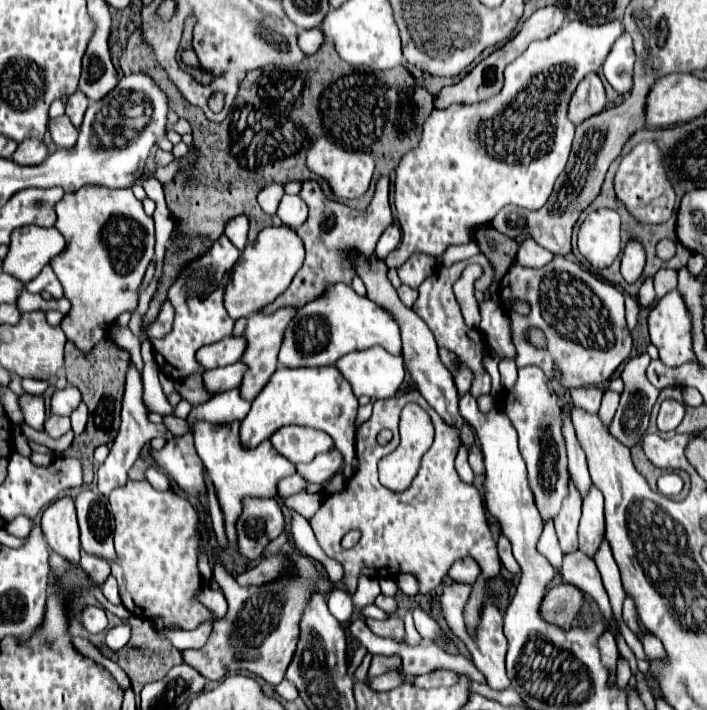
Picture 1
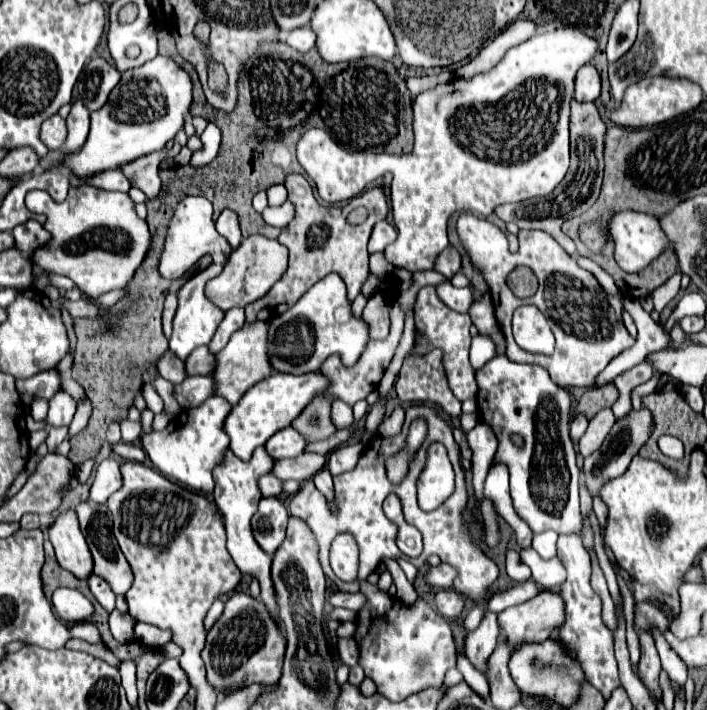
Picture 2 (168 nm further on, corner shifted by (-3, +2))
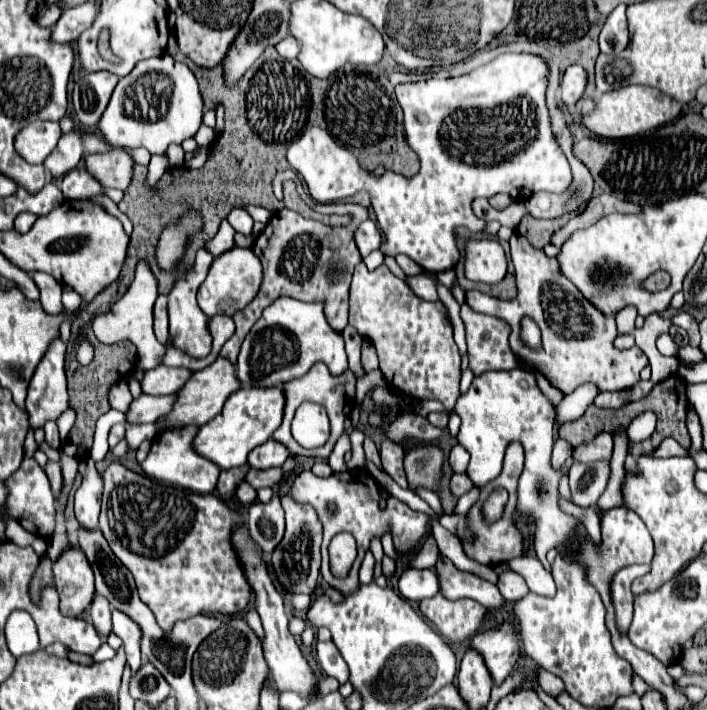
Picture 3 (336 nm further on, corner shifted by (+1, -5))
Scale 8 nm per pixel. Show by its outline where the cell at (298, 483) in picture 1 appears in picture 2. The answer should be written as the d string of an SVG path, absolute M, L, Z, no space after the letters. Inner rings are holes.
M274 474L262 476L258 484L262 488L262 496L280 496L282 494L282 480L278 480Z

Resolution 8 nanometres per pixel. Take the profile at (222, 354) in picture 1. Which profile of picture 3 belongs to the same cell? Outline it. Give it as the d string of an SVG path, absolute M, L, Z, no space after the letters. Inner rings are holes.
M154 367L150 371L144 371L142 377L142 393L146 395L172 395L176 393L186 379L190 379L192 371L184 367Z

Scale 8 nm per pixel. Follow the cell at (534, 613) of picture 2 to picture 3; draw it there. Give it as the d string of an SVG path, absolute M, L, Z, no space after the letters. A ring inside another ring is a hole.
M510 623L478 633L470 641L470 649L482 655L494 685L504 683L520 657L520 641L516 629Z

